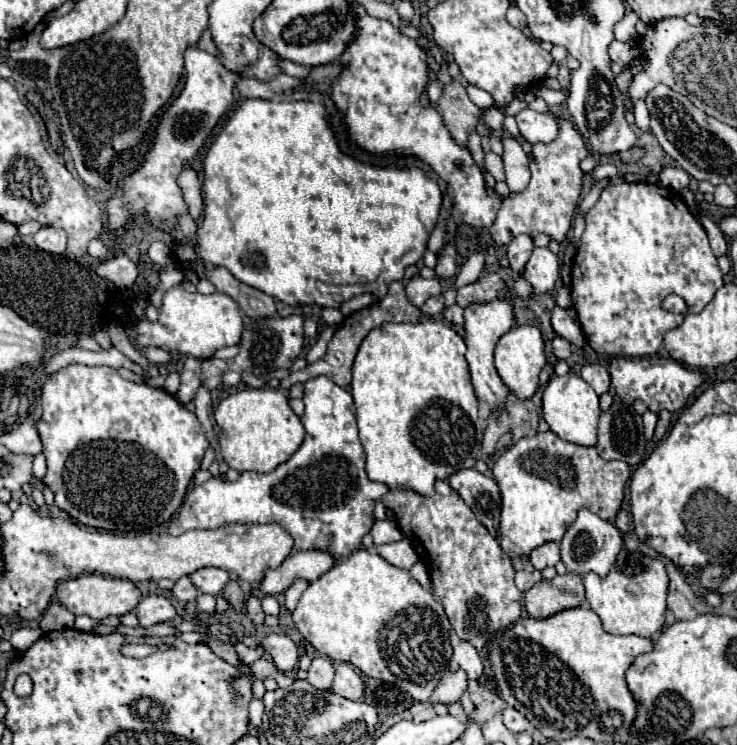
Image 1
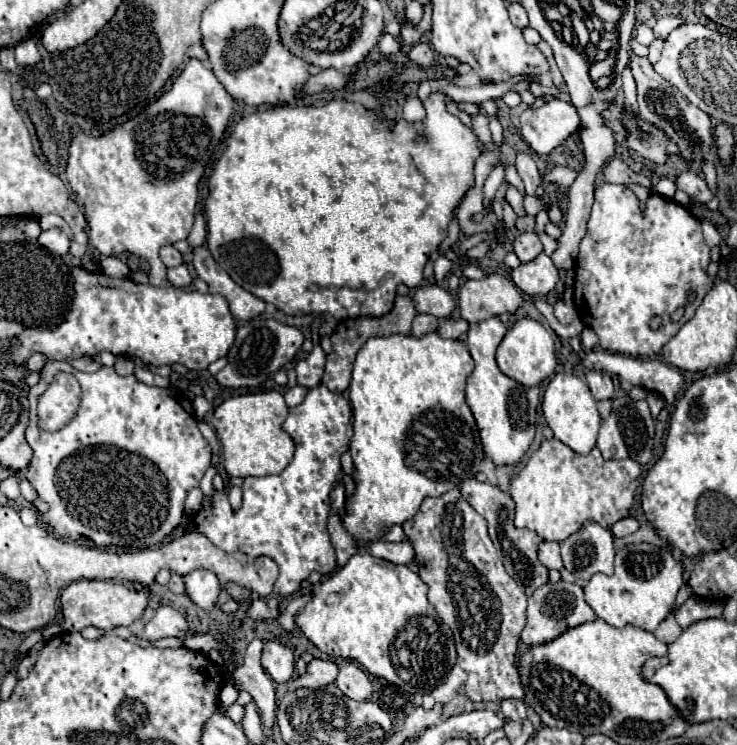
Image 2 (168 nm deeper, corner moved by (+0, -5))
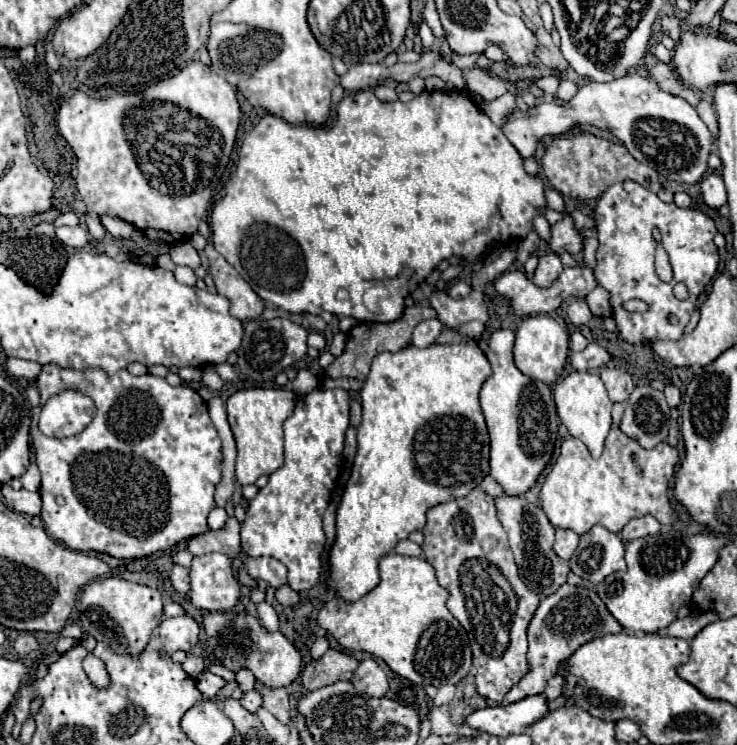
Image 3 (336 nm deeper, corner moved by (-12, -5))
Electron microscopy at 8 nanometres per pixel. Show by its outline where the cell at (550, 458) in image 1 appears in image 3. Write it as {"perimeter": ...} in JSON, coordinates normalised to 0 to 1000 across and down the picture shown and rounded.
{"perimeter":[[[839,572],[828,577],[814,615],[803,615],[784,588],[768,585],[760,599],[760,612],[733,655],[733,679],[752,709],[779,711],[784,719],[795,717],[806,703],[841,714],[855,695],[877,690],[885,690],[896,703],[912,703],[917,687],[906,671],[906,652],[915,642],[917,620],[920,604],[906,593],[877,604],[844,583]]]}

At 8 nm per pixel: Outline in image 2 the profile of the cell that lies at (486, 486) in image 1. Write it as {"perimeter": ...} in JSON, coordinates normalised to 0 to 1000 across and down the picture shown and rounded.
{"perimeter":[[[638,642],[635,647],[627,647],[624,652],[630,668],[638,674],[638,679],[659,695],[662,701],[662,717],[670,728],[670,733],[681,741],[681,754],[687,760],[687,768],[700,779],[700,784],[719,800],[727,789],[744,781],[744,762],[730,752],[730,730],[733,722],[727,714],[716,709],[700,709],[697,706],[697,671],[692,663],[681,660],[678,655],[662,650],[662,647],[649,647],[646,642]]]}

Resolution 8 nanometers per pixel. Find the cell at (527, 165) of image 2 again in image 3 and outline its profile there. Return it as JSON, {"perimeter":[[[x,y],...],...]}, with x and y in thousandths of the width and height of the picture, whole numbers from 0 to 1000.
{"perimeter":[[[773,180],[773,183],[752,185],[741,196],[741,207],[733,215],[733,220],[735,220],[738,239],[746,244],[749,252],[754,252],[765,263],[784,266],[792,271],[801,271],[830,247],[847,244],[847,242],[860,242],[885,258],[896,255],[890,228],[858,212],[858,207],[852,207],[852,199],[847,193],[809,185],[803,180]]]}

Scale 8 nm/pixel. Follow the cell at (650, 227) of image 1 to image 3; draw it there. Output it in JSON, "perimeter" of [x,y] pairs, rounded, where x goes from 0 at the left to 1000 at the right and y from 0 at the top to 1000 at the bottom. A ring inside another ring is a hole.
{"perimeter":[[[852,242],[852,244],[841,244],[841,247],[828,250],[811,266],[809,279],[806,279],[806,298],[809,298],[809,309],[811,309],[811,322],[814,322],[814,330],[809,336],[806,373],[809,373],[814,387],[828,392],[830,427],[833,427],[833,432],[839,438],[839,454],[852,459],[852,462],[885,462],[890,456],[923,456],[925,448],[928,448],[928,440],[936,432],[936,424],[939,424],[939,419],[944,413],[947,395],[961,384],[961,379],[972,368],[974,352],[977,352],[977,341],[974,341],[974,333],[969,328],[969,317],[974,314],[969,295],[963,290],[953,287],[950,282],[920,279],[915,271],[904,274],[890,260],[877,255],[874,250]],[[887,303],[896,306],[896,322],[887,322],[887,317],[885,317]],[[893,325],[901,330],[901,336],[909,344],[909,354],[912,354],[912,362],[915,362],[912,379],[898,379],[893,373],[890,362],[887,362],[887,338],[890,338]],[[920,379],[928,379],[934,384],[934,392],[936,392],[934,403],[917,403],[915,400],[912,387]],[[858,400],[866,400],[866,403],[877,405],[879,416],[877,419],[852,419],[852,416],[847,416],[847,405],[852,405]],[[909,424],[915,424],[920,430],[920,435],[912,435]]]}

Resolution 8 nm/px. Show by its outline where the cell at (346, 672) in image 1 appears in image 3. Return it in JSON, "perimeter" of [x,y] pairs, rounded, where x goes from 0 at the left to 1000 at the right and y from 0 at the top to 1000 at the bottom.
{"perimeter":[[[507,883],[488,889],[478,907],[478,918],[486,929],[507,937],[518,937],[526,929],[526,910]]]}

